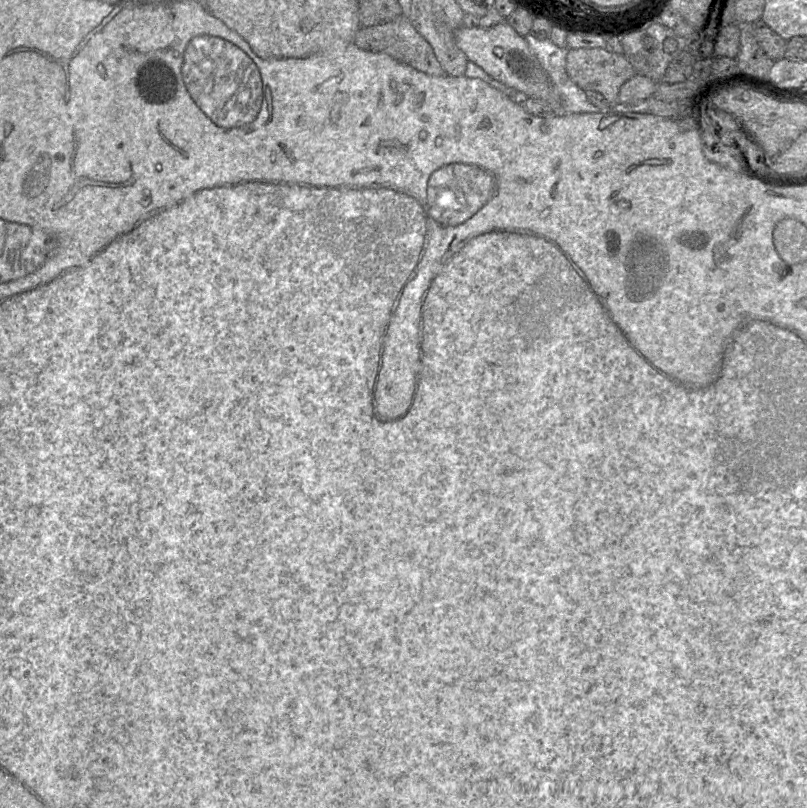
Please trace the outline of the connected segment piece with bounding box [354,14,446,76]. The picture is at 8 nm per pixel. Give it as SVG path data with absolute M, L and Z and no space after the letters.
M403 14L386 23L360 27L354 36L354 44L364 50L386 53L400 62L433 76L446 74L431 45Z

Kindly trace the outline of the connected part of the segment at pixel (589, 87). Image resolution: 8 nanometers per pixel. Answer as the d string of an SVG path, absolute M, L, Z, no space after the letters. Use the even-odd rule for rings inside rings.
M605 48L569 49L566 58L566 71L569 78L585 92L600 93L610 104L620 103L618 93L621 86L635 75L635 70L624 56Z

